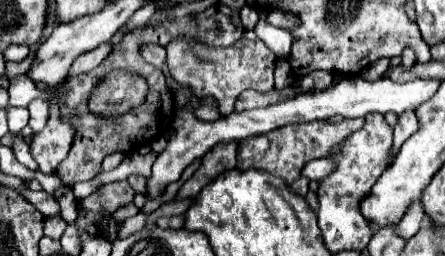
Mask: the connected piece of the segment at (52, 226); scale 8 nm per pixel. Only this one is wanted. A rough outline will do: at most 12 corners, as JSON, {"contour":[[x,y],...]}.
{"contour":[[60,216],[44,220],[44,234],[58,240],[66,222]]}

